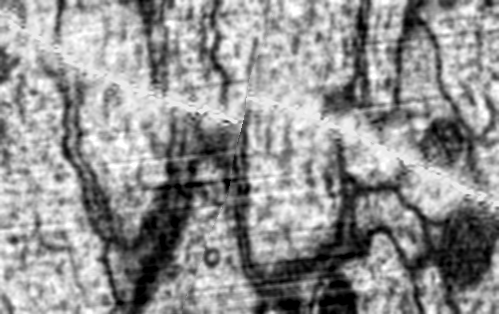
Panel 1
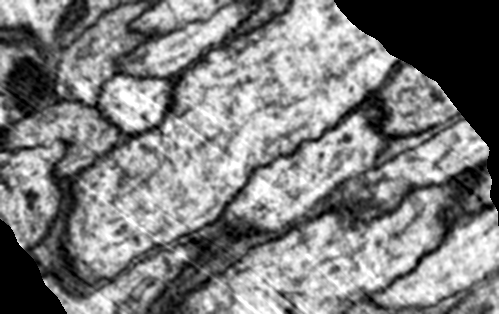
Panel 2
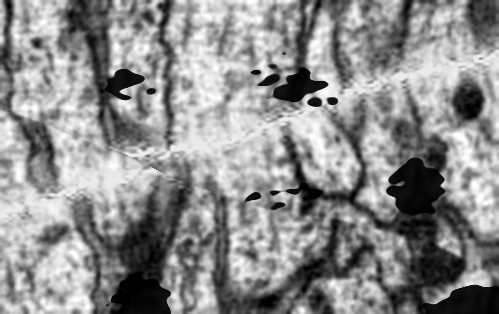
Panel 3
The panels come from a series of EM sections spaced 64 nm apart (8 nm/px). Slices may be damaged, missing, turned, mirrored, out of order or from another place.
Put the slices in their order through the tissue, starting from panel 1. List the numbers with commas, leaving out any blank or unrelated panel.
1, 3, 2

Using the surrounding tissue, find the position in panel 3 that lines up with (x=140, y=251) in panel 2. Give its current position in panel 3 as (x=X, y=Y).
(x=227, y=254)

